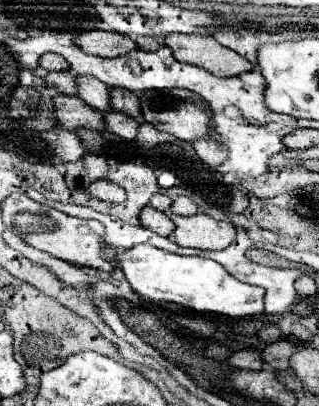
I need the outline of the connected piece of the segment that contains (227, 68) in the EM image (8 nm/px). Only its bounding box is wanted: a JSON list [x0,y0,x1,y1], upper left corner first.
[165,33,253,77]

